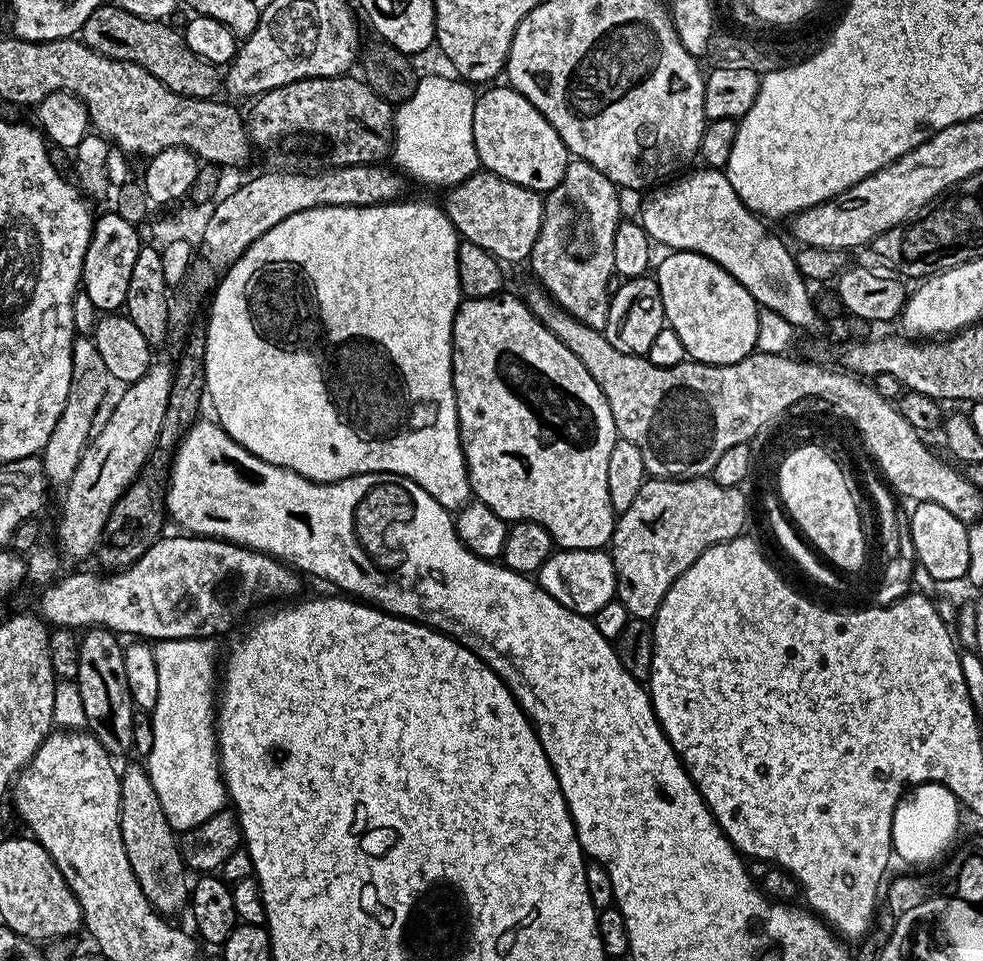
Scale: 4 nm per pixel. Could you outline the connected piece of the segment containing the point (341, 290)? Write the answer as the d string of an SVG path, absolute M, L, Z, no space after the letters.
M401 199L394 204L375 204L365 208L326 206L325 208L315 208L314 210L302 210L298 214L278 222L278 226L266 230L266 234L262 234L262 238L255 240L242 254L242 258L235 260L229 266L228 271L221 276L220 283L216 285L214 295L211 297L211 299L213 298L212 317L206 320L208 341L204 347L206 396L209 401L212 399L212 404L216 407L217 417L215 416L215 419L220 427L224 429L224 432L230 434L230 438L234 438L234 442L238 442L250 454L254 454L266 462L277 464L280 468L288 468L291 472L297 472L308 480L316 481L318 484L329 484L335 480L345 480L351 476L366 474L367 472L398 474L418 482L418 486L422 486L422 490L426 490L426 494L434 497L442 507L449 510L459 510L470 500L468 468L464 465L464 451L460 445L460 423L456 413L456 395L452 385L452 327L454 326L456 311L460 309L462 303L462 293L458 282L458 246L460 245L461 237L439 203L431 204L428 200L408 199Z

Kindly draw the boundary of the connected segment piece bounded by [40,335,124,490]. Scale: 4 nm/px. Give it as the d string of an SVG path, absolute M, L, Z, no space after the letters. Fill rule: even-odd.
M77 335L72 341L70 391L67 394L66 406L59 415L58 425L54 426L53 433L40 453L45 483L51 489L54 487L62 490L67 487L70 478L74 476L74 470L77 469L81 454L91 439L98 412L105 403L106 406L120 396L123 389L121 380L114 378L114 374L107 369L95 341L91 337Z

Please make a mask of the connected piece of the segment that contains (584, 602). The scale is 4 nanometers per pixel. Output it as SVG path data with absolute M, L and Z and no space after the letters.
M591 548L590 550L553 551L552 556L540 567L538 583L550 598L554 598L562 606L574 610L579 616L589 618L596 615L606 602L614 599L616 594L616 571L611 555L607 551Z

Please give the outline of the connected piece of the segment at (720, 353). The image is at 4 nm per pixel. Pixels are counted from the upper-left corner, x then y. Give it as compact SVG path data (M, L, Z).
M672 250L667 255L655 265L654 279L662 290L667 327L678 334L685 353L697 364L733 364L749 356L756 346L761 309L746 286L697 252Z

